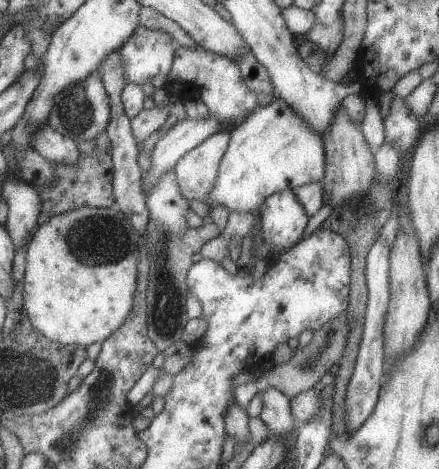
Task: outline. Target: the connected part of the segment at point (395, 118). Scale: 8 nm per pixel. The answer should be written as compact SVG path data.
M392 94L389 103L388 113L382 121L384 128L384 140L391 144L391 148L398 155L412 146L415 148L419 131L423 126L421 120L411 116L407 106L403 104L403 98Z

